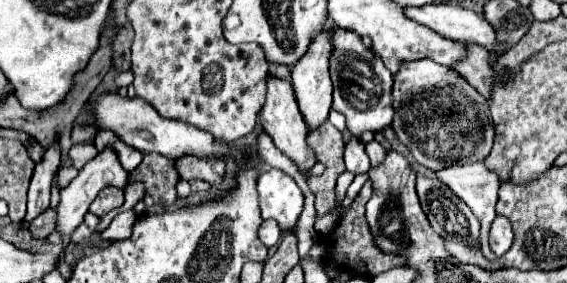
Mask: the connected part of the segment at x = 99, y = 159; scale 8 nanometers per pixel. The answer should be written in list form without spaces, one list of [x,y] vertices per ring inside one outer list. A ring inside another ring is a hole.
[[[106,148],[94,160],[90,160],[68,186],[60,188],[60,204],[56,206],[56,232],[62,238],[62,246],[70,244],[72,232],[84,222],[84,214],[88,212],[88,206],[96,198],[96,192],[100,192],[106,186],[124,188],[126,186],[126,176],[128,176],[128,172],[122,168],[118,156],[114,154],[114,150]]]

